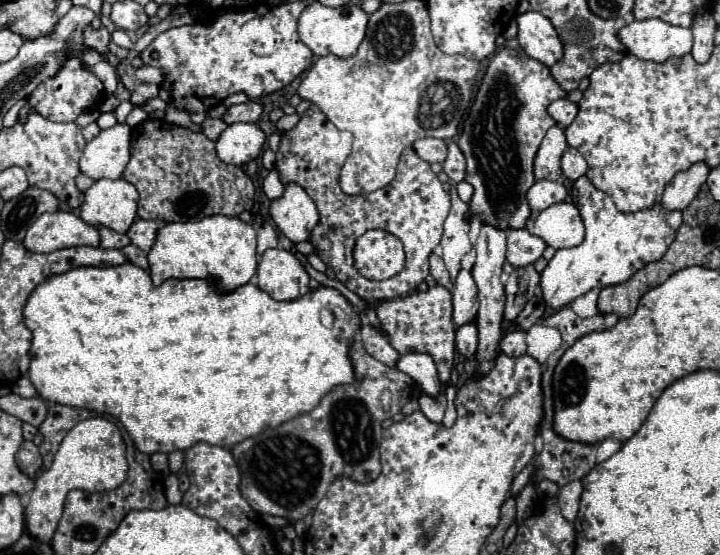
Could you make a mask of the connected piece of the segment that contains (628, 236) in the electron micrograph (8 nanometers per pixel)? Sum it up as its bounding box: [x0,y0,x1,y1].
[539,176,675,310]

